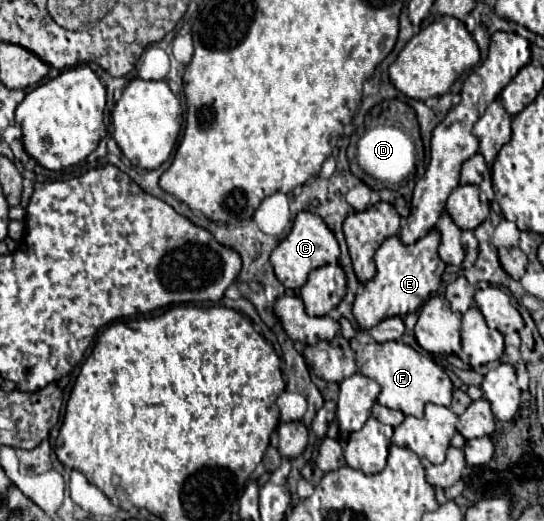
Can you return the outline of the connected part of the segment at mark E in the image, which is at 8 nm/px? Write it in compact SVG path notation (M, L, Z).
M435 229L413 245L403 245L397 235L381 243L381 247L375 253L377 275L363 285L363 293L357 293L353 301L353 317L357 319L359 329L369 331L383 319L395 315L405 317L407 313L419 311L419 307L429 299L429 295L437 291L441 285L445 263L439 259L437 247L439 247L439 233Z

